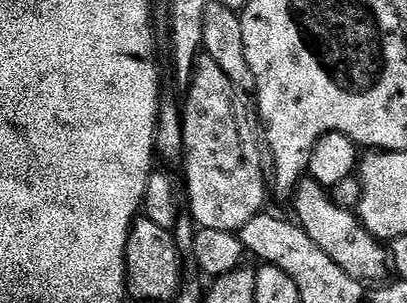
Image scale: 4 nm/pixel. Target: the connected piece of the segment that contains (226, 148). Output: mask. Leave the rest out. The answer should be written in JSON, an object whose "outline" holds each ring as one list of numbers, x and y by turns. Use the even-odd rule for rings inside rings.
{"outline":[[208,55,197,62,188,93,181,114,185,144,183,189,187,194,188,216,202,229,237,233,266,208,267,175,261,166,262,146,258,130,257,133,253,130,255,117,250,102]]}

